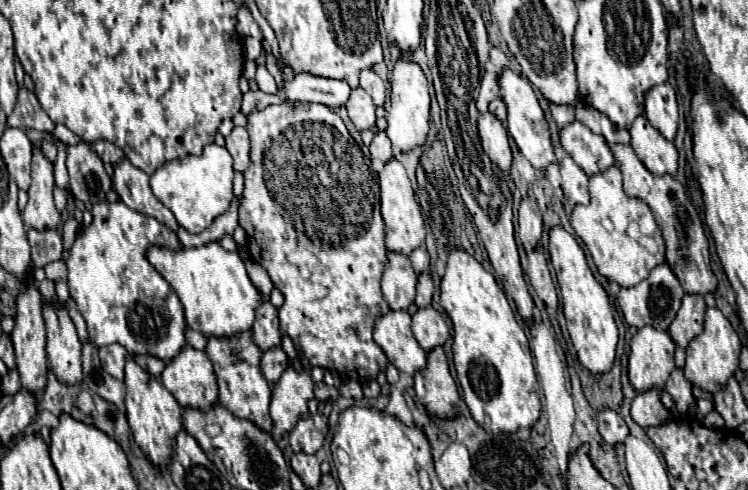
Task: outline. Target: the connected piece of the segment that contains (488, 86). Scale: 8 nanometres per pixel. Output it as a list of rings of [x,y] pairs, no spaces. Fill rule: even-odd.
[[[485,73],[481,79],[481,91],[477,97],[477,109],[487,111],[487,105],[499,95],[499,73]]]

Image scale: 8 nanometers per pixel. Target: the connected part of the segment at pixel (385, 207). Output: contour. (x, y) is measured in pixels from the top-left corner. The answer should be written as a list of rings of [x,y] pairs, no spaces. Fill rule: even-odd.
[[[391,157],[385,163],[383,171],[379,173],[379,187],[381,187],[381,215],[385,221],[387,249],[395,253],[411,255],[411,251],[417,249],[425,241],[425,223],[423,223],[421,207],[415,201],[415,193],[407,177],[407,171],[395,157]]]

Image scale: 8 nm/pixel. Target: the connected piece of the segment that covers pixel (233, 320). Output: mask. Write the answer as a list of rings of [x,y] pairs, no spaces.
[[[209,241],[193,249],[151,245],[145,257],[179,295],[187,325],[201,331],[205,337],[225,337],[247,331],[253,325],[255,309],[261,303],[261,293],[251,285],[239,253],[229,253],[217,241]]]

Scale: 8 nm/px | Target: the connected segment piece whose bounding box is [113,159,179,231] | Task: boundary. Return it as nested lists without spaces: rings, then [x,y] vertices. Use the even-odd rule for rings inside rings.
[[[129,159],[115,163],[113,189],[117,191],[119,199],[127,207],[131,207],[139,213],[145,213],[149,217],[155,217],[159,223],[167,225],[173,231],[179,227],[173,213],[153,195],[153,191],[149,187],[149,175],[145,171],[133,167]]]

